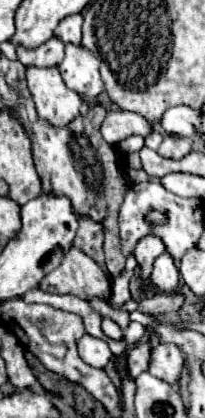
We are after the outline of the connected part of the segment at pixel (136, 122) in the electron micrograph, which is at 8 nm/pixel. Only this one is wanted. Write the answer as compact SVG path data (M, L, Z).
M110 111L106 115L106 119L102 121L102 137L106 143L110 145L118 145L120 141L124 141L130 135L150 135L152 133L152 125L130 111Z

